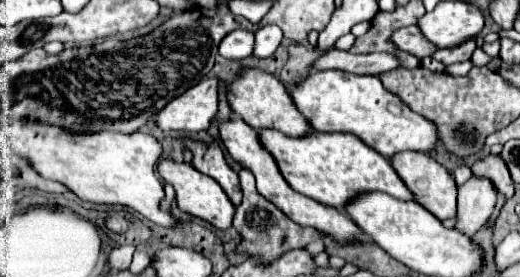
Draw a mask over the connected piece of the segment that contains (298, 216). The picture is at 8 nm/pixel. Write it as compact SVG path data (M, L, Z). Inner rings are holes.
M232 115L228 121L220 121L218 123L218 133L220 133L220 141L224 143L226 151L230 153L230 157L234 161L238 161L244 169L250 169L252 175L256 177L256 187L260 191L262 197L266 197L270 203L274 203L284 215L288 215L294 223L304 225L304 227L314 227L320 229L324 235L334 237L338 243L348 243L352 239L358 237L358 227L354 225L354 221L350 221L350 217L346 215L344 209L336 209L336 207L328 207L322 205L302 193L296 193L286 181L284 177L278 173L276 161L270 157L270 153L266 153L262 149L262 145L258 143L258 131L254 131L250 125L246 125L240 117Z

